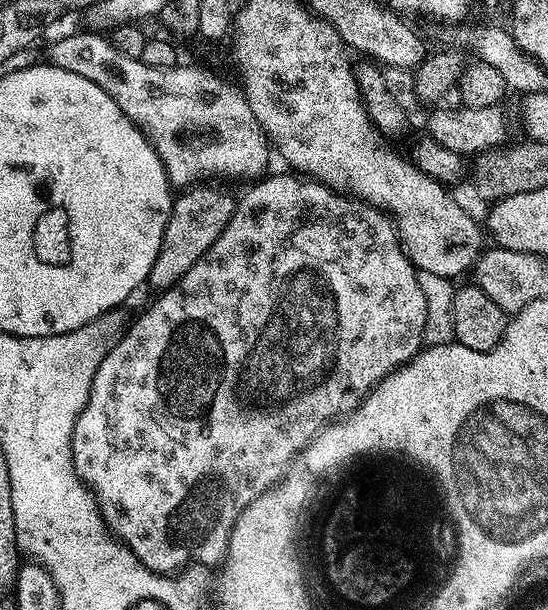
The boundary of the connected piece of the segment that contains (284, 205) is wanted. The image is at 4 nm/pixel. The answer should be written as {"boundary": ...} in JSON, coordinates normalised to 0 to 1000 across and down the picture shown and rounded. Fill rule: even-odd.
{"boundary":[[[544,284],[522,285],[495,287],[489,293],[474,292],[465,297],[474,297],[474,300],[462,302],[443,321],[438,318],[418,369],[411,369],[403,389],[396,389],[396,395],[389,395],[389,402],[381,402],[381,408],[370,416],[367,428],[359,428],[359,434],[352,434],[352,441],[345,441],[345,448],[338,448],[338,454],[330,454],[330,461],[323,461],[316,469],[303,472],[292,482],[297,485],[270,510],[261,511],[254,525],[239,538],[234,539],[232,536],[212,554],[210,564],[199,572],[199,579],[192,585],[192,592],[184,592],[184,598],[170,618],[170,631],[159,652],[159,662],[151,666],[151,674],[141,684],[137,702],[130,710],[130,761],[144,784],[144,790],[161,800],[166,811],[172,813],[173,823],[181,830],[181,839],[188,843],[188,856],[193,859],[195,869],[219,890],[226,890],[274,936],[327,939],[350,926],[369,926],[372,931],[385,933],[391,923],[394,926],[405,925],[414,908],[414,895],[422,885],[429,857],[436,851],[436,843],[456,828],[462,813],[465,813],[465,805],[480,805],[480,798],[487,798],[487,792],[495,792],[495,785],[502,785],[502,779],[509,779],[509,772],[516,772],[516,759],[524,759],[524,752],[531,752],[531,739],[538,739],[538,733],[553,733],[553,726],[573,723],[593,700],[653,672],[670,648],[682,639],[697,621],[704,620],[706,615],[715,615],[728,602],[741,598],[755,582],[765,580],[772,569],[776,480],[768,480],[765,444],[750,431],[750,425],[743,418],[715,354],[708,348],[684,339],[679,333],[664,331],[662,326],[642,323],[633,316],[620,316],[611,308],[584,300],[578,293],[555,290]]]}

